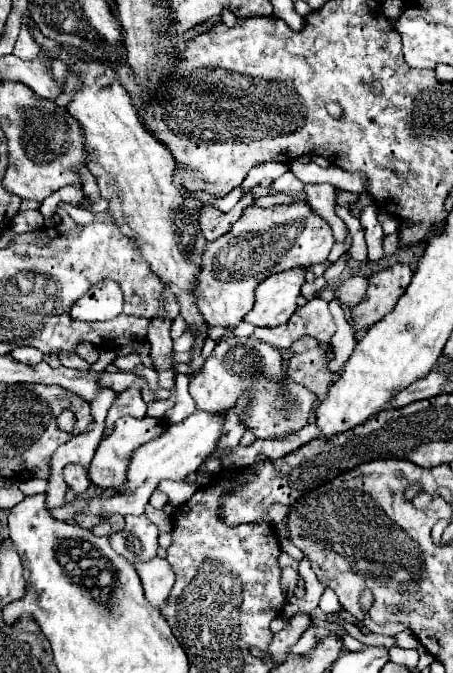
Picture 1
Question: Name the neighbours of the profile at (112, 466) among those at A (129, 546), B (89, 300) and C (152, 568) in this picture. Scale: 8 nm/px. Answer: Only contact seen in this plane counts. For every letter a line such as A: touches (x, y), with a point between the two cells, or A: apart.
A: apart
B: apart
C: apart

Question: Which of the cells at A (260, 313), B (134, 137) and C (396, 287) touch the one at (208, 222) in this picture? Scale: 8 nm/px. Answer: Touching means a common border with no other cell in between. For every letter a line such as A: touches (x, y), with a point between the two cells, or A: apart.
A: apart
B: touches (197, 220)
C: apart

